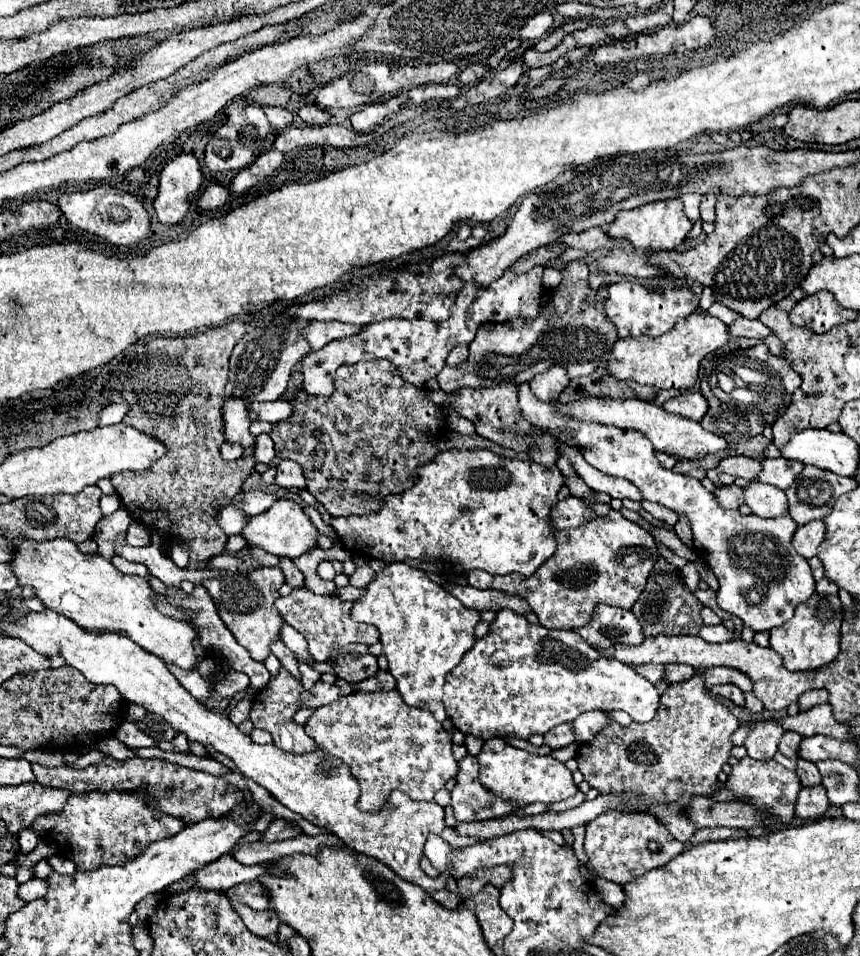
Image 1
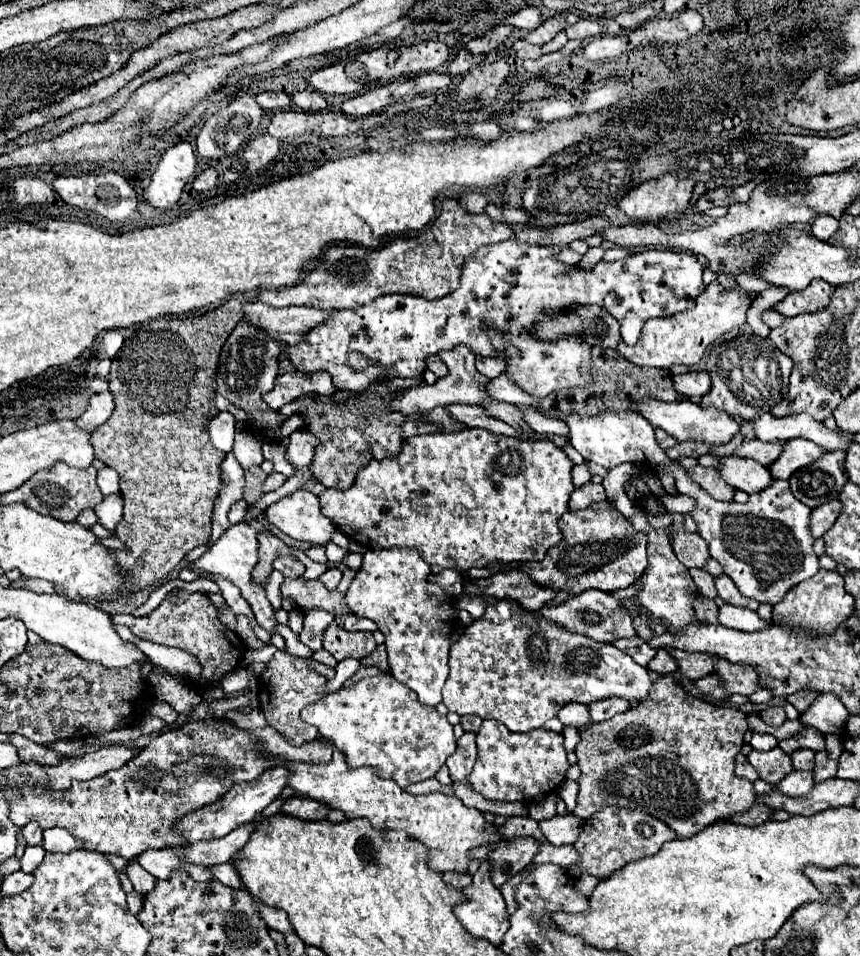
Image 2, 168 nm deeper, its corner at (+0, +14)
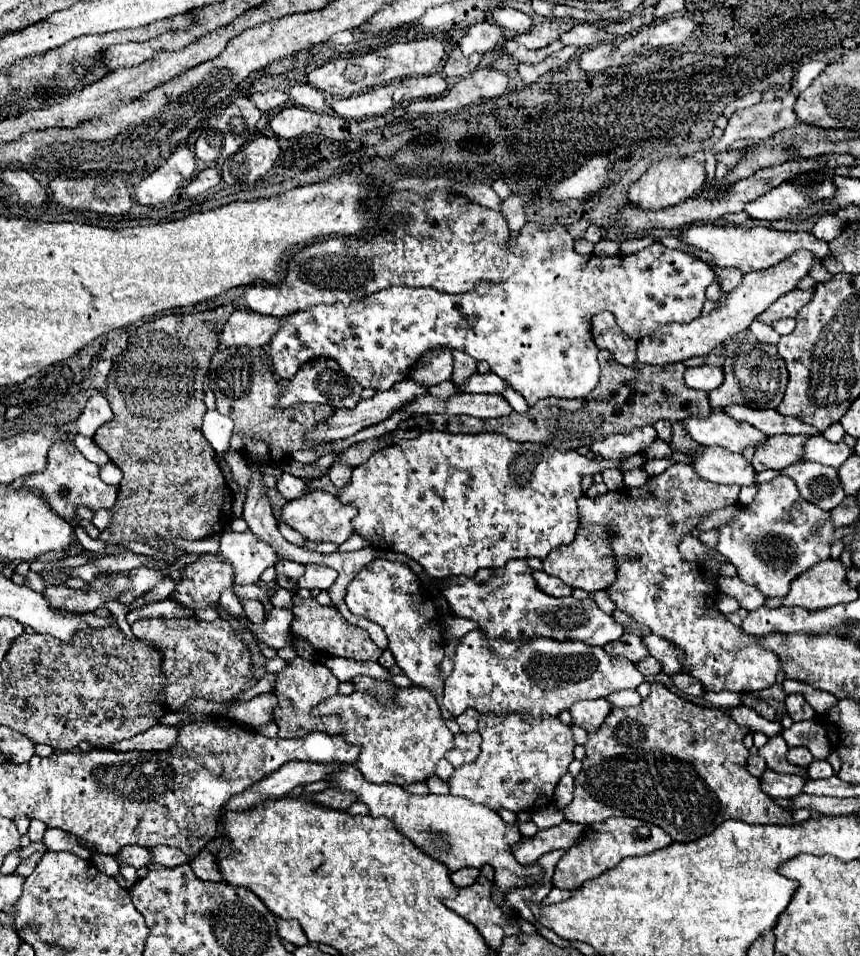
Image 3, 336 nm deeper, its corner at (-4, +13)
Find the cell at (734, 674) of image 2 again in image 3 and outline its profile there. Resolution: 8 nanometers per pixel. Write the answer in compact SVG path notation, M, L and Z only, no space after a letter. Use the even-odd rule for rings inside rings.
M674 463L662 475L650 477L646 485L638 489L622 489L616 493L606 493L594 499L580 497L578 513L582 523L600 523L610 525L620 537L612 539L612 551L618 561L618 577L616 583L608 589L608 595L616 603L616 607L634 617L634 621L650 627L652 633L668 639L676 647L686 653L684 671L702 681L706 691L736 691L736 693L752 693L760 689L768 689L774 685L774 679L780 671L778 657L772 651L766 651L758 645L756 637L746 635L714 607L716 589L710 587L702 575L702 567L696 563L686 563L678 553L678 543L684 535L690 533L692 527L704 519L710 511L730 507L738 503L740 487L734 485L716 485L706 479L700 479L692 465Z

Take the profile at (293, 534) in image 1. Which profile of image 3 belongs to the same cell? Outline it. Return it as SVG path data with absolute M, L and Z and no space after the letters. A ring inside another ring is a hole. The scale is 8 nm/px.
M310 491L304 493L298 499L288 501L282 507L282 523L290 525L292 529L296 529L298 533L302 533L304 539L308 541L316 541L316 543L324 543L324 541L332 541L336 545L342 545L350 535L352 535L352 519L358 511L350 505L342 505L334 495L326 493L326 491Z

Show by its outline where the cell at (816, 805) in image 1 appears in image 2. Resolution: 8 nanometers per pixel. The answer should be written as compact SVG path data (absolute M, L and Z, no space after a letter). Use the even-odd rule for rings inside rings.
M792 770L778 786L774 786L778 792L786 796L804 796L814 786L814 774L808 770Z

